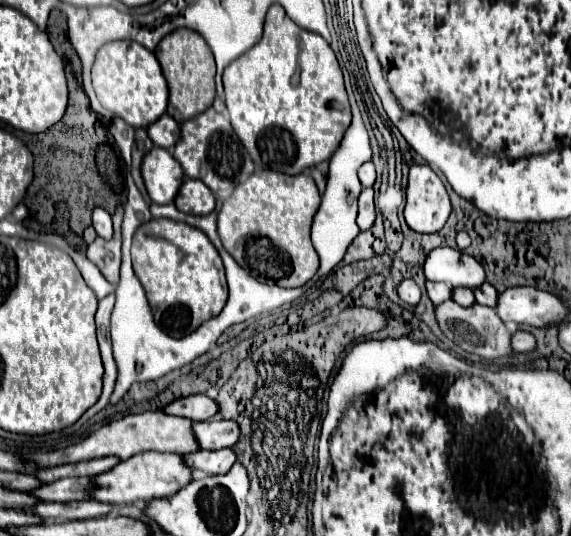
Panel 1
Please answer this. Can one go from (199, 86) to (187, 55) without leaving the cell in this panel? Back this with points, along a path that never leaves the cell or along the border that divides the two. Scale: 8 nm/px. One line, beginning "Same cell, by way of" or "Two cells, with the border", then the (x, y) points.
Same cell, by way of (194, 77)

